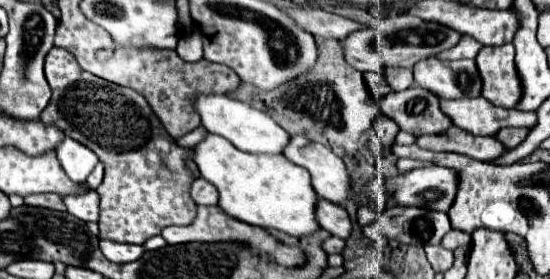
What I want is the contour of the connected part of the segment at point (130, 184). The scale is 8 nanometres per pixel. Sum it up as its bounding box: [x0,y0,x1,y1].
[40,49,198,245]

